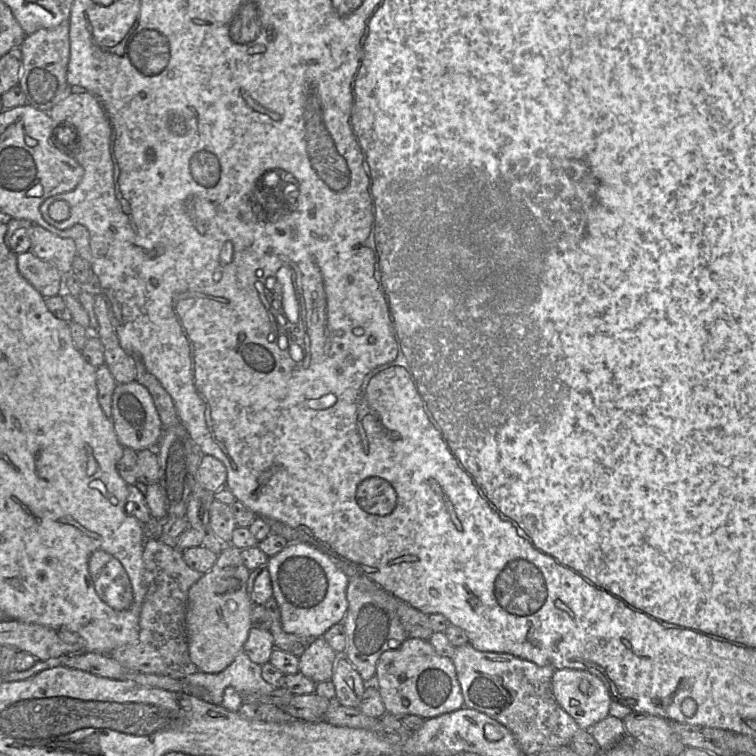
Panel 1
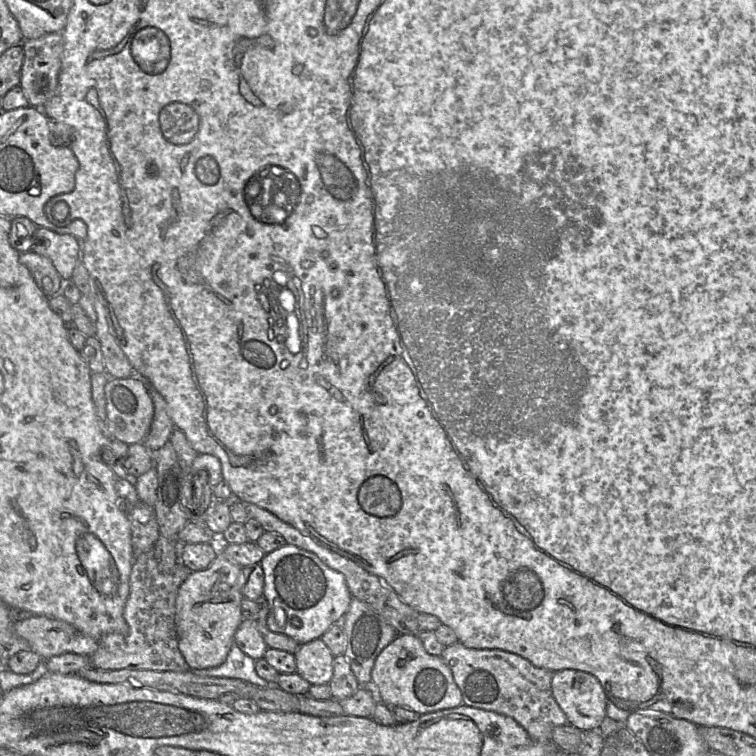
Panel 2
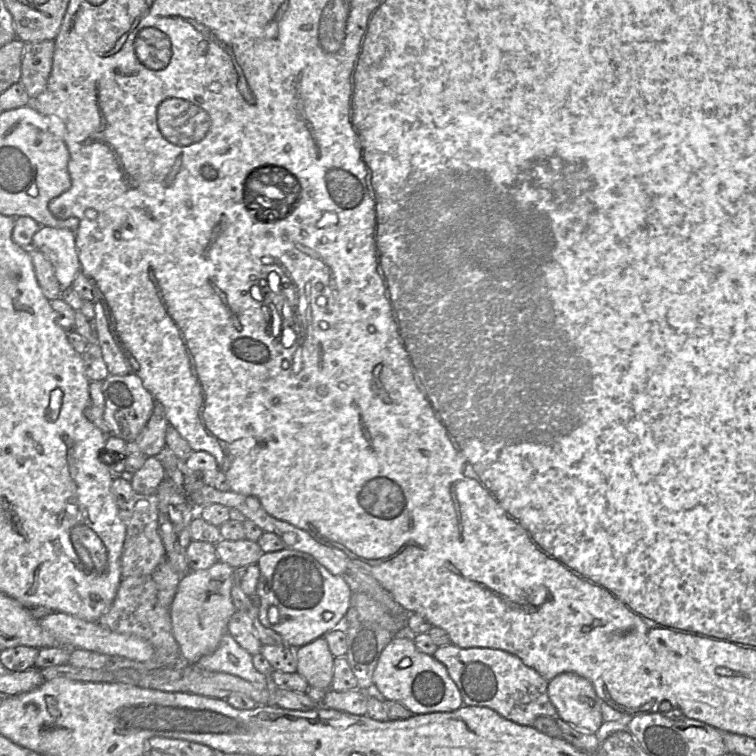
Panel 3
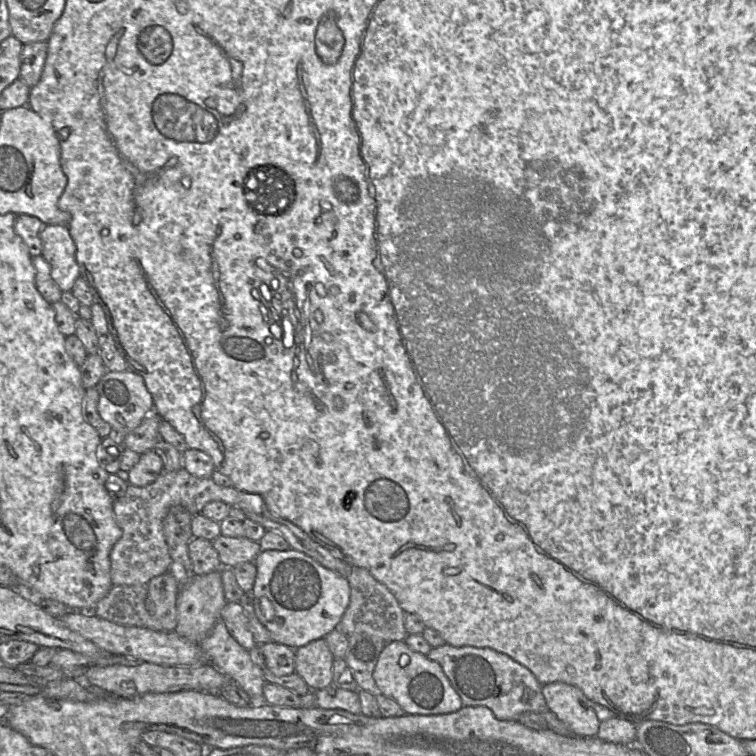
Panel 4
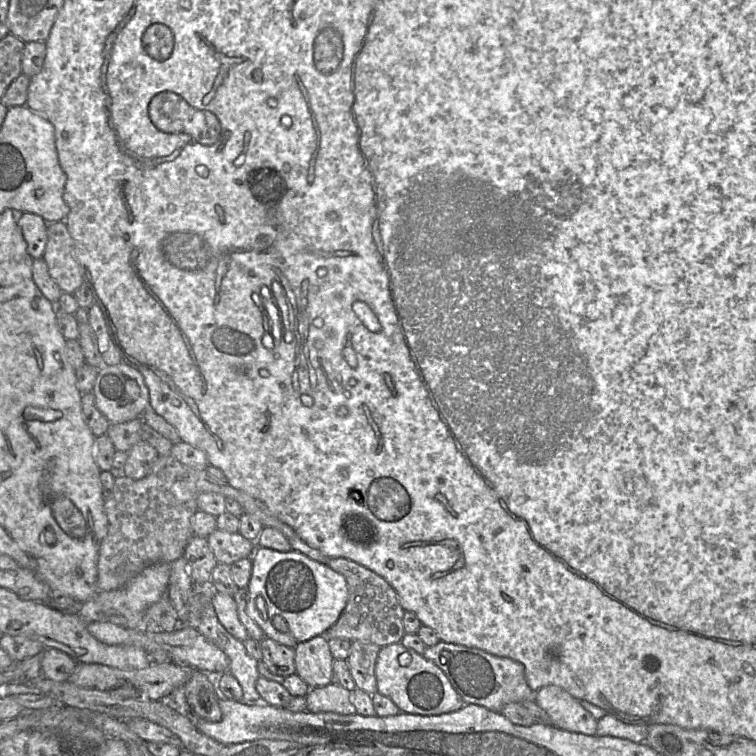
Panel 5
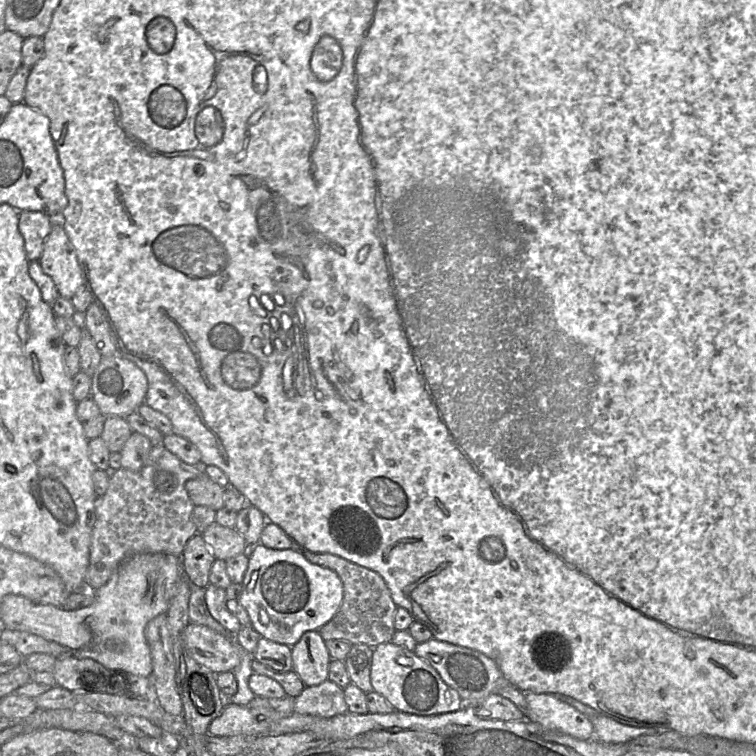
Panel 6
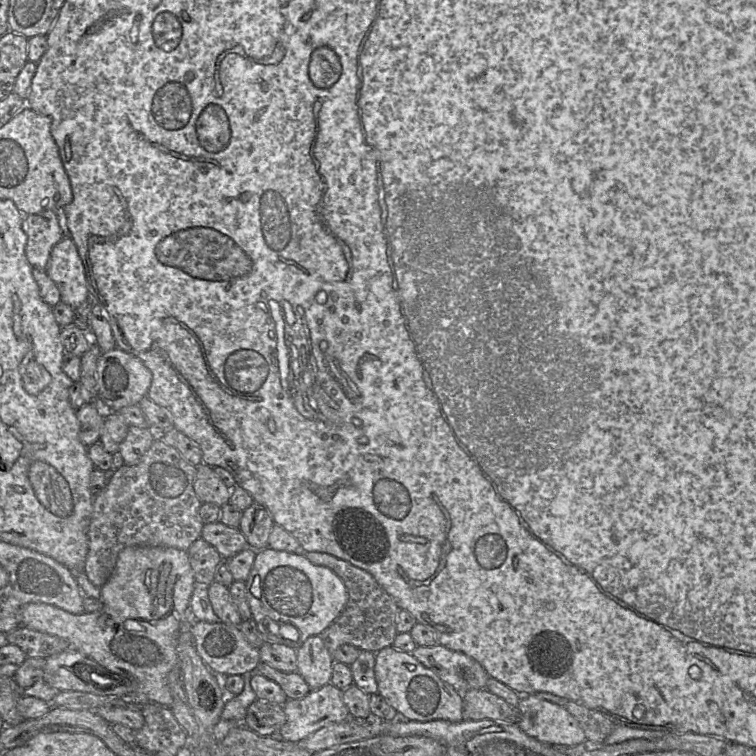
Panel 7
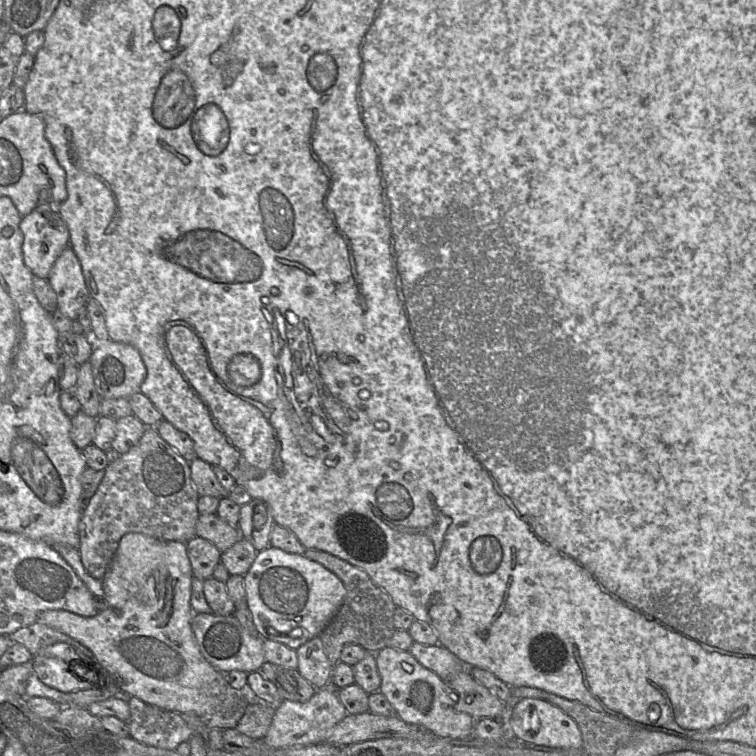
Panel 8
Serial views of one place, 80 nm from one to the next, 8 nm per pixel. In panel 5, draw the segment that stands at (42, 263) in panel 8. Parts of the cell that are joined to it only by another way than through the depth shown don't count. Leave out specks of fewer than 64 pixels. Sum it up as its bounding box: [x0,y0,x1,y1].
[17,213,47,259]

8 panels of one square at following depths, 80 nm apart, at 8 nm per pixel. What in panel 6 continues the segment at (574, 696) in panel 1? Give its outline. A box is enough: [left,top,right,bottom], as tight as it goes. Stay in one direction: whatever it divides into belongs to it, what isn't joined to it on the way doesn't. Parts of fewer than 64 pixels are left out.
[525,693,594,740]

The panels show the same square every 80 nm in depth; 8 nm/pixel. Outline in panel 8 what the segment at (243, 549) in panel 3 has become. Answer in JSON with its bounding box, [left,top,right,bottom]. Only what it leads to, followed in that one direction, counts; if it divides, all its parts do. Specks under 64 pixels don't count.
[196,514,242,552]

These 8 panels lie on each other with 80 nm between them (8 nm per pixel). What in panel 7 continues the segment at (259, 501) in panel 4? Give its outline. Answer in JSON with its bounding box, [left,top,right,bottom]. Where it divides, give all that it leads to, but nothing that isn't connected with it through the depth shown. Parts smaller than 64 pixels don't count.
[84,434,204,587]

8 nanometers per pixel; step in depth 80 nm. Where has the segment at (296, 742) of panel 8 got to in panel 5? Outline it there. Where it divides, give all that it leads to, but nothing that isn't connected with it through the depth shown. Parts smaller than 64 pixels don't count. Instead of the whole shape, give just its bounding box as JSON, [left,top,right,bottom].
[305,683,356,714]

